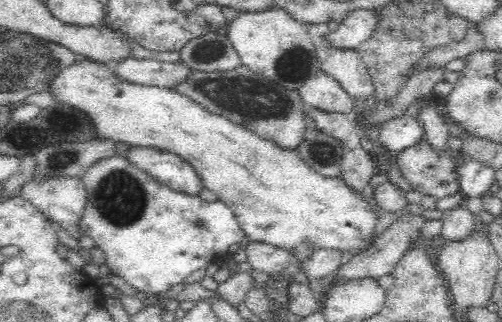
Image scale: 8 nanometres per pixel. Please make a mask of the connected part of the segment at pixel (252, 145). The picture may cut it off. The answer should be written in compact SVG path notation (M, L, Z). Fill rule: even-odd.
M87 58L66 67L44 90L54 102L74 108L86 115L98 137L122 141L134 147L157 147L178 155L198 174L203 187L216 194L218 200L231 207L240 227L251 241L273 243L292 249L302 239L311 239L317 247L337 247L346 252L360 251L369 245L378 220L369 203L356 196L342 178L324 178L306 165L297 152L281 150L270 140L262 139L244 126L210 113L191 97L176 90L140 85L120 77L113 65Z

